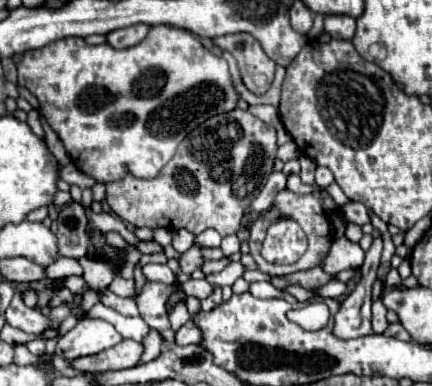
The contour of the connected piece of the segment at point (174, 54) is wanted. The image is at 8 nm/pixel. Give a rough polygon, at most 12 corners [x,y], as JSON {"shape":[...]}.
{"shape":[[170,25],[128,49],[24,53],[74,165],[154,179],[236,107],[228,63]]}

